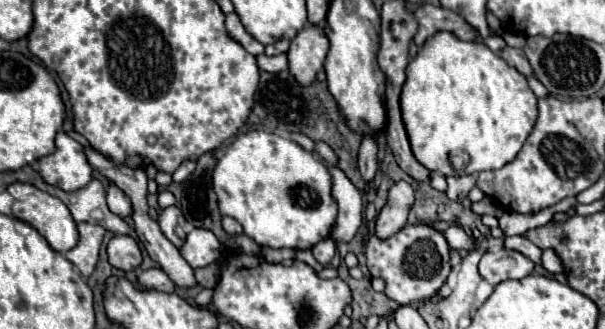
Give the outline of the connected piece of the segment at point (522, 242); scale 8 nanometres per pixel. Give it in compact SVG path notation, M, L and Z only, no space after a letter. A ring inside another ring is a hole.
M504 236L504 248L510 248L510 250L516 250L520 254L524 254L526 258L530 258L534 264L540 264L540 256L542 256L542 250L538 246L534 246L528 238L524 236Z

